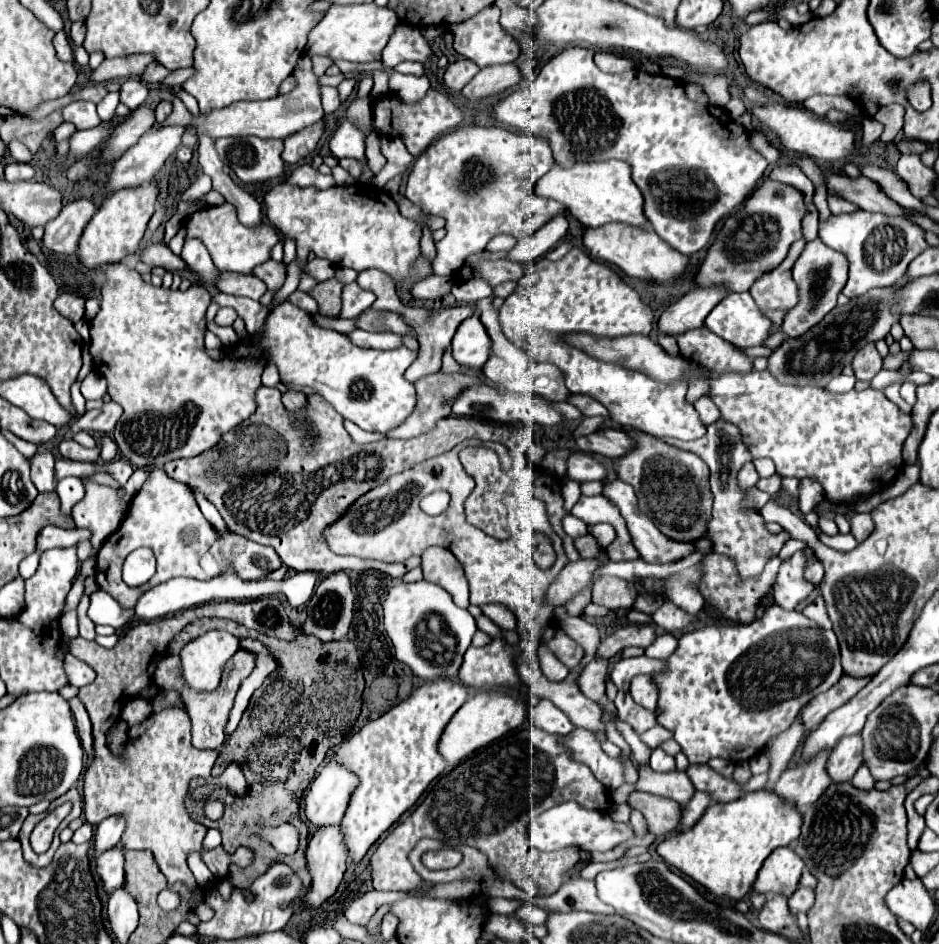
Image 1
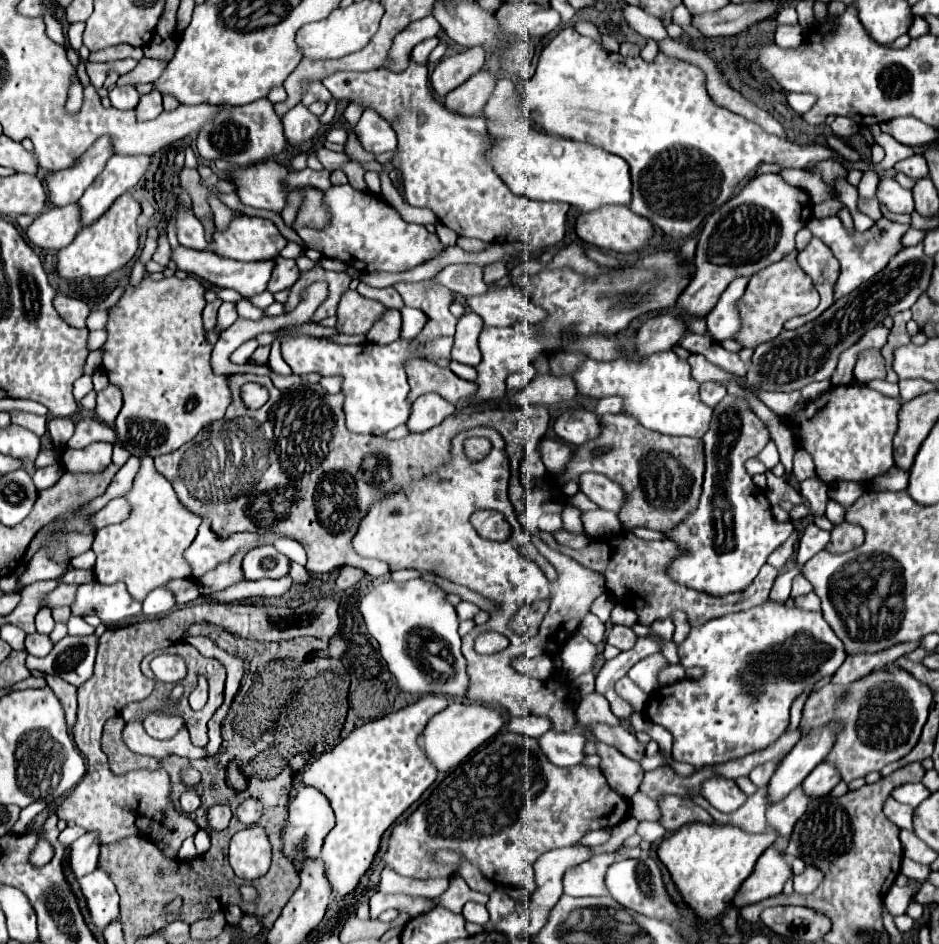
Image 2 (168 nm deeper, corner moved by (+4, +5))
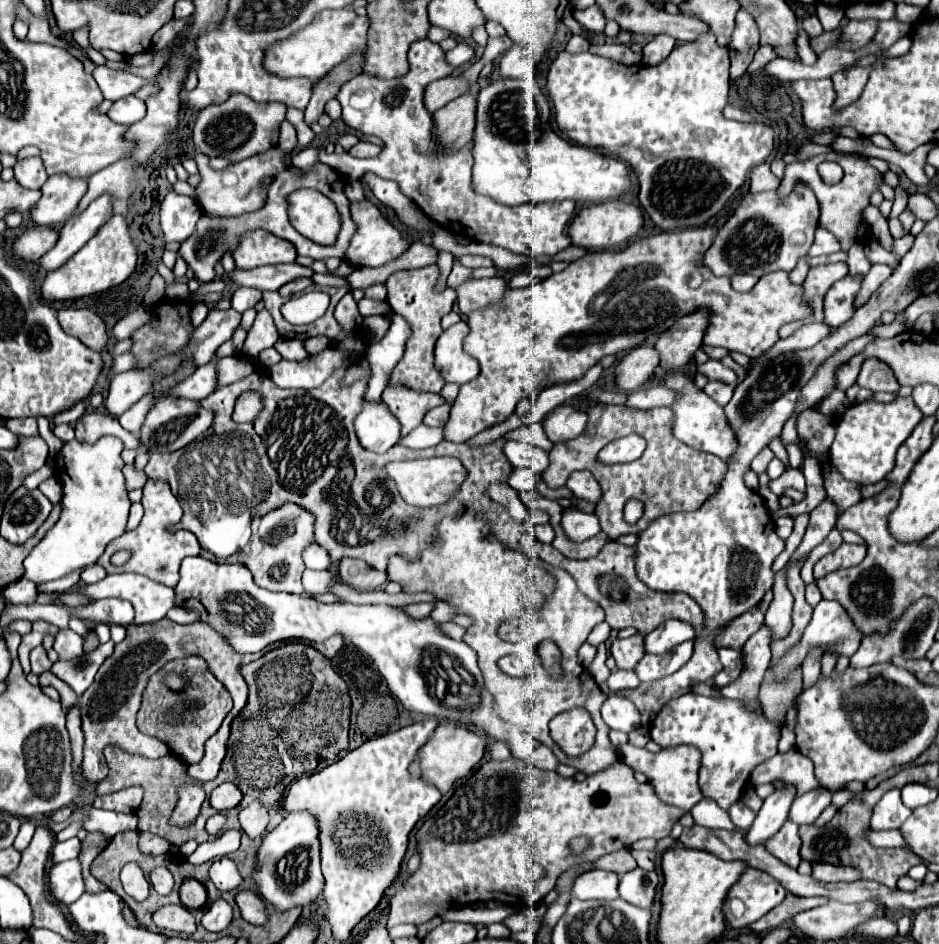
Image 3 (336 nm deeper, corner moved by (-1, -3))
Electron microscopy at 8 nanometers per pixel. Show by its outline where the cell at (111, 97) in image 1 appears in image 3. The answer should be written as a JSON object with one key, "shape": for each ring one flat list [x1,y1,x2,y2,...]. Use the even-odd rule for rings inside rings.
{"shape":[[95,67,93,77,97,81,97,85,103,91,103,97,111,101,117,101,121,97,133,95,137,93,141,87,149,85,147,79,131,75,131,73,123,73,123,71,113,71,109,67]]}

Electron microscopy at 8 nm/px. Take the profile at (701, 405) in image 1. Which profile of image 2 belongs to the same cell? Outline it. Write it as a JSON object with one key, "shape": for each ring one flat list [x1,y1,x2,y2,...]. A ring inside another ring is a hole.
{"shape":[[706,381,700,385,700,399,708,407,716,407,716,403,726,395,726,385,716,383,716,381]]}

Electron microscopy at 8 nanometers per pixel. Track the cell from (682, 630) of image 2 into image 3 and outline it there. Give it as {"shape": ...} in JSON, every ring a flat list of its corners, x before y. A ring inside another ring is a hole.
{"shape":[[685,641,685,643,677,645,671,653,665,653,665,655,645,655,637,663,635,673,637,673,639,681,653,683,653,681,659,681,659,677,669,677,671,673,681,669,691,659,691,655,693,655,693,643]]}

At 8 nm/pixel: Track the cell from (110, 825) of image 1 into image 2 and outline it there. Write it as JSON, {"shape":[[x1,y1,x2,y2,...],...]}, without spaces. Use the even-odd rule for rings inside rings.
{"shape":[[86,833,86,835,82,835,78,841,74,841,70,845,68,863,70,863,70,869,76,875,76,879,80,879,86,873,92,873,96,869,98,849,100,849,100,843,94,837,94,833]]}

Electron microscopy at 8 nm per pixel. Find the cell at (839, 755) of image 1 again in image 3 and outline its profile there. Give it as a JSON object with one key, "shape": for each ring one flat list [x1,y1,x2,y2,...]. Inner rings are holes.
{"shape":[[817,787,805,795,799,795,791,805,789,819,799,825,815,823,817,817,821,815,821,811,831,805,831,797,833,797,833,793,823,787]]}

